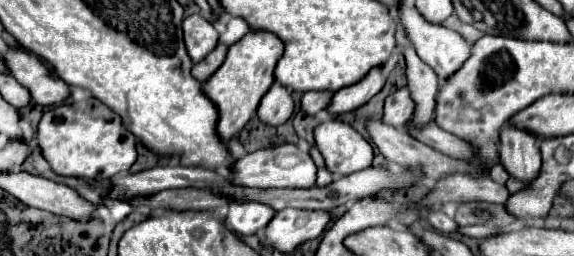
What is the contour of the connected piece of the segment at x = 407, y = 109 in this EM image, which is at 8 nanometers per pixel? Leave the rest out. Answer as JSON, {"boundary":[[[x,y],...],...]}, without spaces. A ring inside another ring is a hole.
{"boundary":[[[400,87],[386,97],[382,121],[394,127],[402,127],[410,121],[412,115],[414,115],[414,101],[410,101],[410,91],[406,87]]]}

